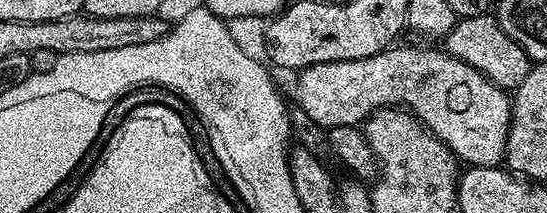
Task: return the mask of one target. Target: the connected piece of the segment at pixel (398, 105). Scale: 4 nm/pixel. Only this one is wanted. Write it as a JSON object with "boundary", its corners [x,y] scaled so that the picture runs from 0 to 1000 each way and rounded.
{"boundary":[[[715,211],[680,268],[651,286],[600,286],[550,319],[537,390],[537,465],[547,512],[587,606],[614,587],[653,596],[693,512],[740,512],[786,629],[808,657],[846,770],[861,784],[912,779],[923,751],[925,667],[932,638],[934,451],[892,362],[863,324],[863,305],[830,277],[814,235],[777,239],[771,221],[728,216]]]}

